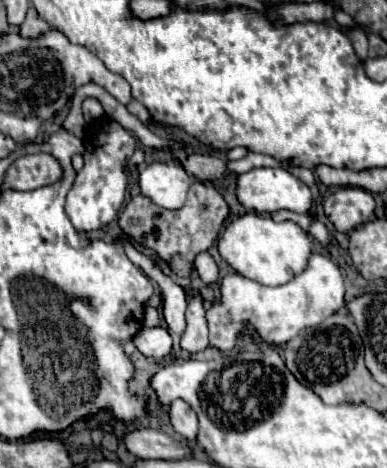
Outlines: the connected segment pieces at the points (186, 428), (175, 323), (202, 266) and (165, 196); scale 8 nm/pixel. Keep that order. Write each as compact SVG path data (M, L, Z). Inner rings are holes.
M175 400L171 404L169 418L171 418L175 434L181 436L181 440L185 440L185 444L195 442L195 438L197 438L197 414L189 408L189 404L185 404L183 400Z
M125 244L125 252L127 252L129 260L133 260L133 264L139 264L143 268L143 272L159 284L161 294L163 294L163 318L167 322L167 328L173 334L181 336L185 330L185 306L187 306L183 288L179 284L175 284L169 276L165 276L149 256L135 250L133 244Z
M199 252L197 254L195 268L197 268L197 272L199 272L199 276L201 276L201 280L205 284L211 284L211 282L217 280L219 270L217 270L217 264L215 264L215 260L213 260L213 256L209 252Z
M155 162L139 174L141 194L149 196L157 206L177 210L183 206L191 186L191 178L177 162Z

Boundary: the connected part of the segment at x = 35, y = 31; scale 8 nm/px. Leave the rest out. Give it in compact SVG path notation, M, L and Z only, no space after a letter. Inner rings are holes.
M29 8L25 22L19 26L19 30L21 30L19 34L25 38L37 38L37 36L43 36L45 32L49 32L49 28L51 26L37 14L37 10Z

